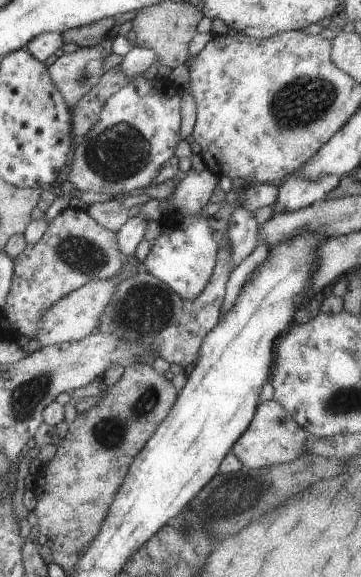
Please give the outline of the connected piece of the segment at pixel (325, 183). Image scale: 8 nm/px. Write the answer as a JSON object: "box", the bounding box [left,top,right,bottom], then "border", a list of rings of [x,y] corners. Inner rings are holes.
{"box":[273,173,341,214],"border":[[[294,173],[284,180],[283,185],[279,185],[273,214],[296,211],[323,201],[325,195],[336,189],[341,180],[341,177],[334,174],[324,174],[317,180],[307,180]]]}

